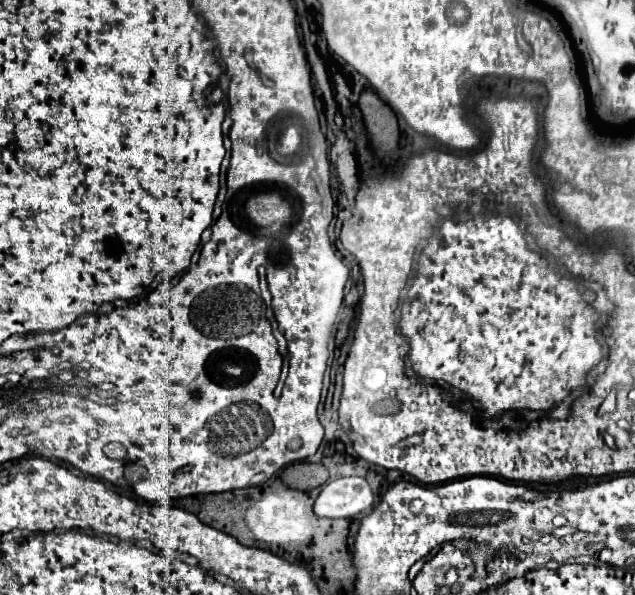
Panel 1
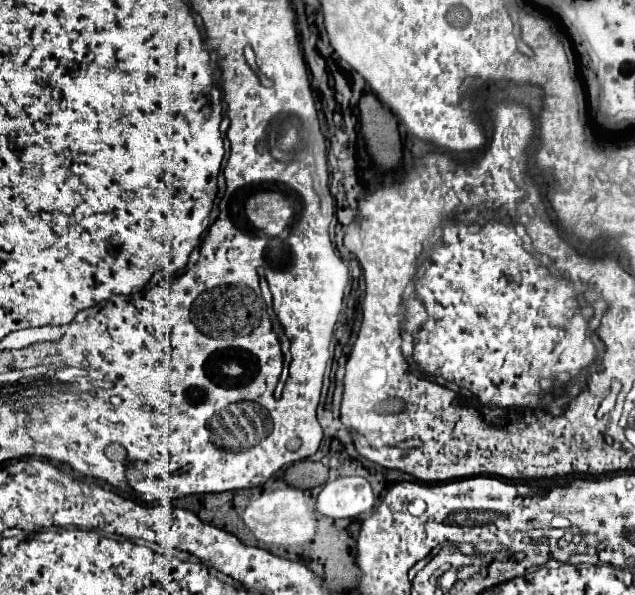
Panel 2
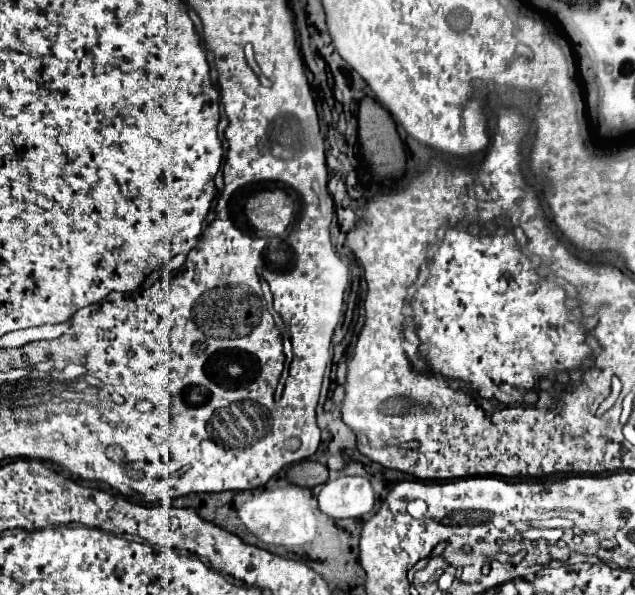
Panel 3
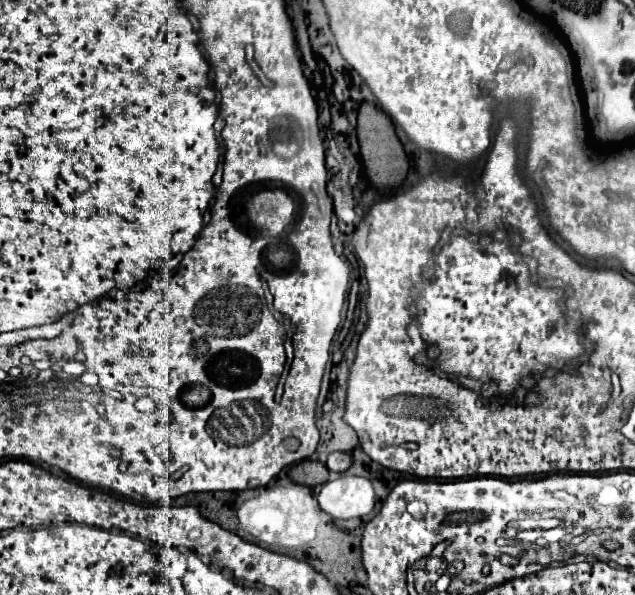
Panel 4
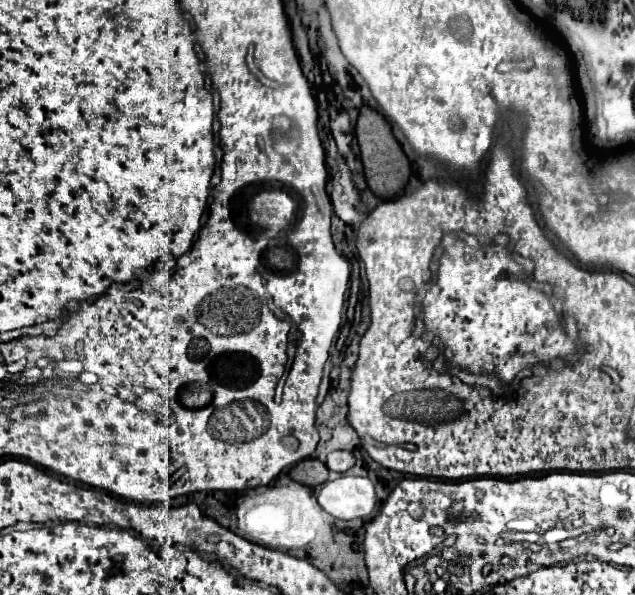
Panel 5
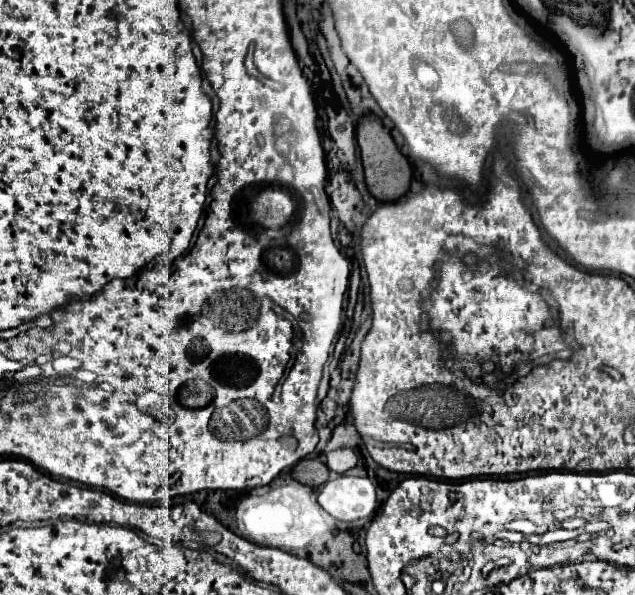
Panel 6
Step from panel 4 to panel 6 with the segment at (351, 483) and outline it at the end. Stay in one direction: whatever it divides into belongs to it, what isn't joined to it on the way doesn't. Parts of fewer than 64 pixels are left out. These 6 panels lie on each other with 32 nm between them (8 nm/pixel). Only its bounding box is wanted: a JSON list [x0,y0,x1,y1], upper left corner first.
[318,476,376,522]

